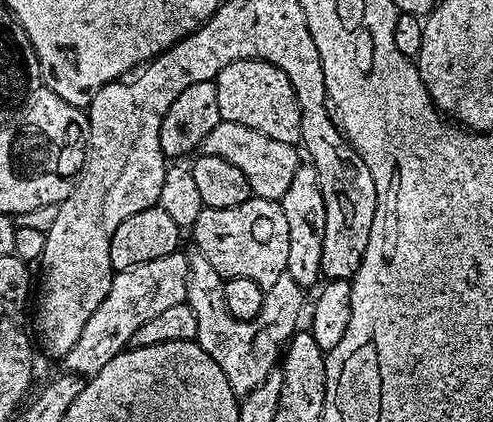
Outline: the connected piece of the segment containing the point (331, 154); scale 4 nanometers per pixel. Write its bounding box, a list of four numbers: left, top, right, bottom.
[302,110,372,280]

